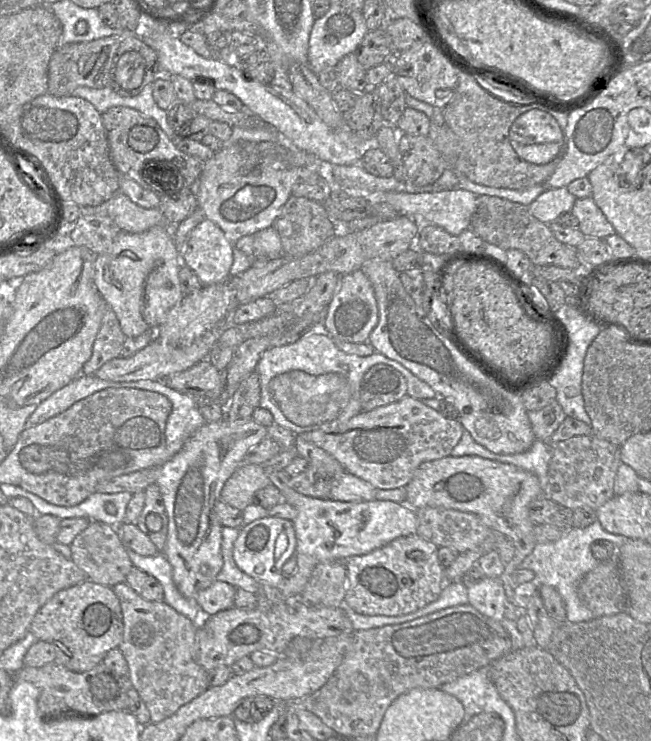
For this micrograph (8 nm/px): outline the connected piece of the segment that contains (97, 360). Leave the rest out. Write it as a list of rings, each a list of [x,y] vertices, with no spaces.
[[[108,306],[103,314],[100,329],[95,338],[91,357],[82,367],[81,373],[95,373],[108,361],[121,357],[126,336],[121,330],[115,312]]]

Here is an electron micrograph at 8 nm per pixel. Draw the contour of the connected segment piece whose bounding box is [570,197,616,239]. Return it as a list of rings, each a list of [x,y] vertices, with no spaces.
[[[591,197],[577,198],[570,213],[578,219],[579,229],[586,237],[606,239],[616,233]]]

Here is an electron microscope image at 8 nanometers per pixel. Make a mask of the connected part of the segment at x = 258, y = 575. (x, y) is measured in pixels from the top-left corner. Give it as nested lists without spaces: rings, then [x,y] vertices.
[[[274,517],[261,518],[239,529],[239,535],[234,542],[233,558],[236,565],[260,585],[267,584],[281,591],[285,582],[282,567],[295,554],[296,544],[292,521]]]

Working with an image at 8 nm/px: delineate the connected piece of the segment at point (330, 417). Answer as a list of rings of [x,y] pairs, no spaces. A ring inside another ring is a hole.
[[[324,330],[307,333],[292,344],[269,347],[263,352],[255,368],[260,379],[259,406],[271,412],[276,424],[292,430],[296,435],[331,425],[343,424],[362,411],[360,404],[361,381],[364,374],[376,364],[387,364],[399,371],[407,381],[408,396],[420,400],[434,410],[439,408],[441,395],[401,363],[379,352],[374,352],[370,356],[347,354],[336,346],[335,341]]]

